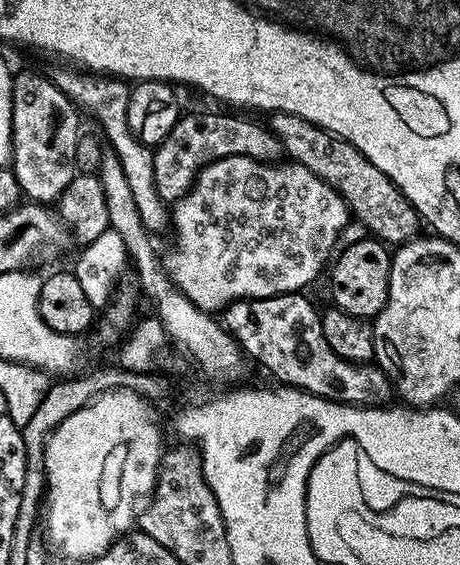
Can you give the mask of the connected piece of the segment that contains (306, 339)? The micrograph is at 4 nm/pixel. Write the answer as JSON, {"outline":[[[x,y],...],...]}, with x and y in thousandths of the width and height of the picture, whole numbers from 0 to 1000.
{"outline":[[[620,517],[563,531],[511,531],[480,547],[478,566],[528,625],[541,635],[546,630],[565,650],[580,651],[604,671],[598,674],[607,681],[650,687],[741,715],[774,715],[783,722],[828,722],[859,706],[857,683],[820,642],[767,644],[763,637],[739,634],[739,627],[713,612],[713,598],[704,598],[700,582],[700,561],[689,550],[683,554],[680,535],[657,517]]]}

